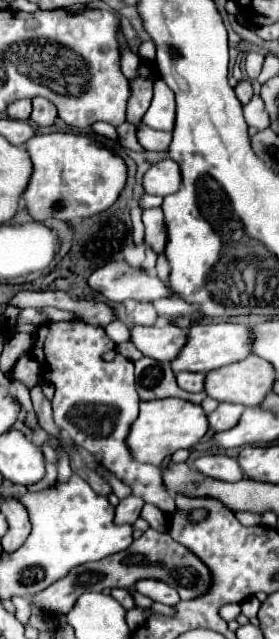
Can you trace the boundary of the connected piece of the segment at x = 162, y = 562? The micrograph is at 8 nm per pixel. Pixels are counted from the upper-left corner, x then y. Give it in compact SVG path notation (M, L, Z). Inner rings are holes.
M155 529L145 531L139 539L135 539L129 549L123 549L121 553L115 553L111 557L105 557L103 561L97 563L85 563L73 567L67 577L55 581L49 585L45 591L37 593L31 603L39 609L45 609L45 613L61 613L63 617L69 613L69 609L75 605L77 597L87 593L87 591L105 591L113 587L131 587L139 579L161 579L169 585L173 585L181 599L193 599L199 597L199 593L207 593L211 585L211 573L207 565L185 545L173 541L169 533L161 533Z

